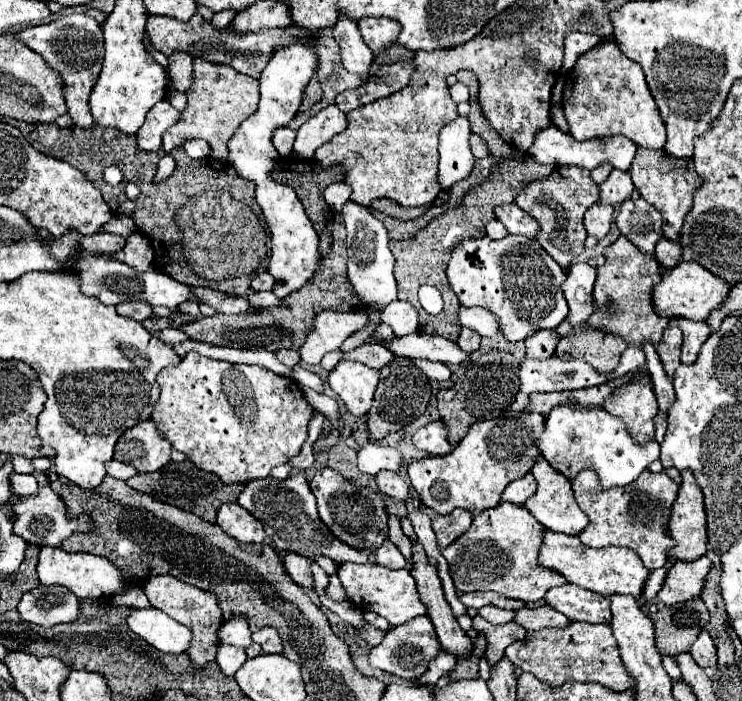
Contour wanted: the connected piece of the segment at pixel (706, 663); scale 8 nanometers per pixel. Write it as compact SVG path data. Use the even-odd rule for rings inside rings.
M702 631L698 635L698 639L692 643L690 653L692 653L694 661L706 671L708 677L712 677L716 673L716 647L714 647L712 637L706 631Z

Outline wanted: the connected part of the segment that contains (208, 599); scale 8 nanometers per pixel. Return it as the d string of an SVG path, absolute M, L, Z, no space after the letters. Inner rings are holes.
M168 575L152 577L144 585L144 593L146 593L152 607L164 611L166 615L176 619L178 623L192 629L192 641L186 649L186 655L190 657L192 665L206 667L208 663L212 663L216 657L216 649L218 649L218 627L222 625L222 613L220 613L216 597L212 593L202 593L202 589L188 585L184 581L178 581L172 575L170 577Z

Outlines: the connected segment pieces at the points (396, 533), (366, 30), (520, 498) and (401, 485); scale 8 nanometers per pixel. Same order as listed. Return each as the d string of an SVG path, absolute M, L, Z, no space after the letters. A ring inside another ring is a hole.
M390 515L390 517L388 517L388 541L394 543L394 545L400 549L400 553L402 553L404 559L408 561L406 569L410 569L410 567L412 567L412 543L410 543L410 539L402 533L402 525L400 525L400 519L398 519L396 515Z
M358 19L358 29L362 33L364 43L372 49L374 55L380 55L388 45L394 43L396 33L400 33L400 25L394 19Z
M528 473L526 477L518 479L518 481L512 481L506 491L502 493L502 501L508 501L508 503L514 503L514 505L524 505L526 499L536 491L536 481L534 477Z
M382 471L376 475L376 489L382 495L390 495L394 499L404 501L408 497L408 483L398 475L398 473L390 473L390 471Z

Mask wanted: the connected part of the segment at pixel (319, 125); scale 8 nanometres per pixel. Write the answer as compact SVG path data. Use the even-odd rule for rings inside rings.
M328 105L326 109L314 113L298 131L294 141L294 151L302 153L304 159L312 159L314 151L328 143L332 137L346 129L346 115L336 107Z

